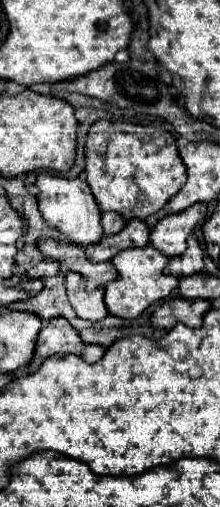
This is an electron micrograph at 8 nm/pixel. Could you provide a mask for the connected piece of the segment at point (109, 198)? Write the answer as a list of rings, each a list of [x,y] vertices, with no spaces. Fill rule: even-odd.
[[[98,120],[86,138],[86,182],[102,212],[114,210],[126,220],[146,220],[186,184],[186,166],[178,156],[176,139],[164,129]]]

